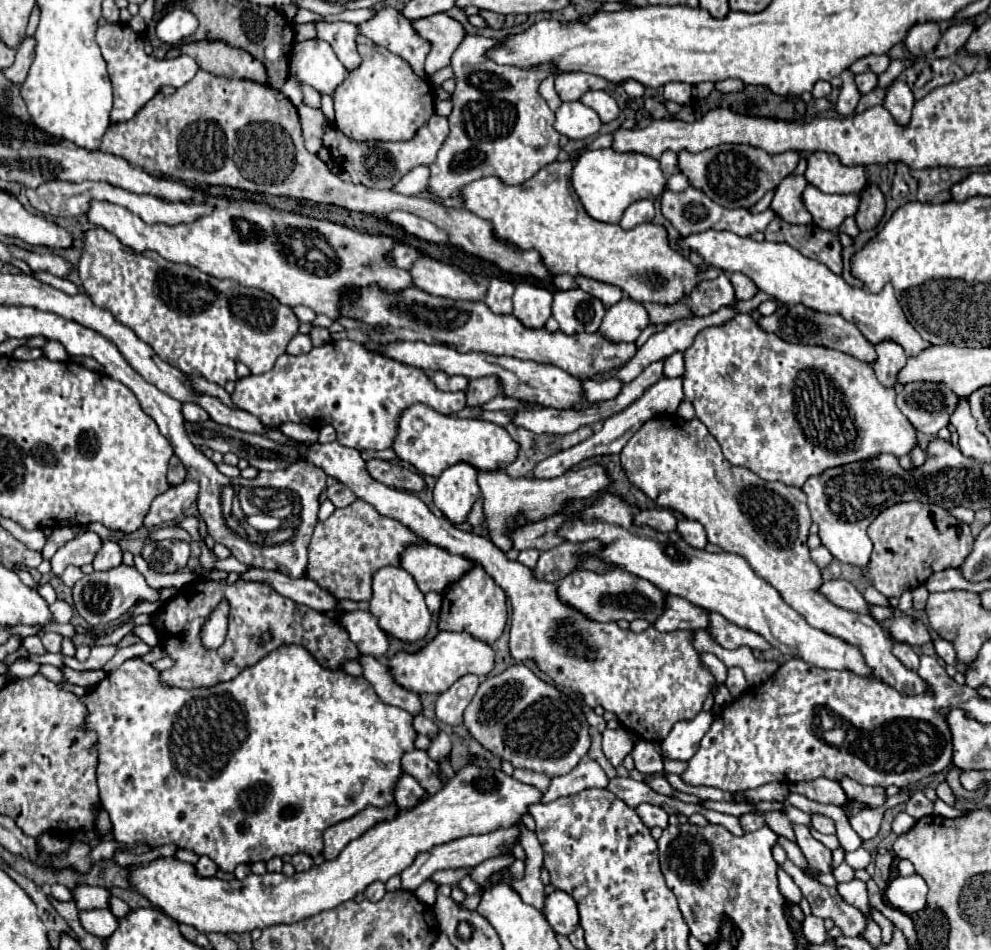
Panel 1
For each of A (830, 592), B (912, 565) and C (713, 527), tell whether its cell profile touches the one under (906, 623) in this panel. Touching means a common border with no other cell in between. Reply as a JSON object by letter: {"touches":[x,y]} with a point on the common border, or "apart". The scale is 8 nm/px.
{"A":"apart","B":"apart","C":{"touches":[887,633]}}

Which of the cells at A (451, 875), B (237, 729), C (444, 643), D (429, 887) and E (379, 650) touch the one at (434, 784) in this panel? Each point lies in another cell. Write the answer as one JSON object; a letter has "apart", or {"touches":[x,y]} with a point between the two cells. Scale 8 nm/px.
{"A":"apart","B":{"touches":[401,758]},"C":"apart","D":"apart","E":"apart"}

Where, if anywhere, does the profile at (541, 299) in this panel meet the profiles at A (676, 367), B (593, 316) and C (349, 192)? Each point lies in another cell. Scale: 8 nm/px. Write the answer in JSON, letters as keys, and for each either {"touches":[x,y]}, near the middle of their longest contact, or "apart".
{"A":"apart","B":{"touches":[551,302]},"C":{"touches":[539,282]}}

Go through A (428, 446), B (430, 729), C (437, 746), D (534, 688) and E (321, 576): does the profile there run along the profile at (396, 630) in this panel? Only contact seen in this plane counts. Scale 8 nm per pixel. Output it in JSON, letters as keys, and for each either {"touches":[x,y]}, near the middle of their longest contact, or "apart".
{"A":"apart","B":"apart","C":"apart","D":"apart","E":{"touches":[374,577]}}

